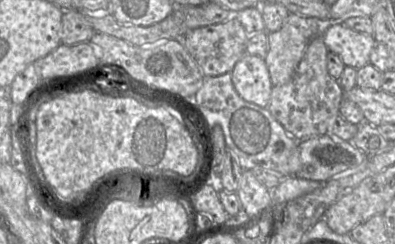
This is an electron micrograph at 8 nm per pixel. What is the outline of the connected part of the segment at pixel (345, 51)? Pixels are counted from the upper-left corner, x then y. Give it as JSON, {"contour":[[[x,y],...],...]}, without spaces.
{"contour":[[[340,23],[325,27],[322,38],[330,52],[355,69],[370,63],[371,50],[377,43],[373,35],[356,32]]]}

